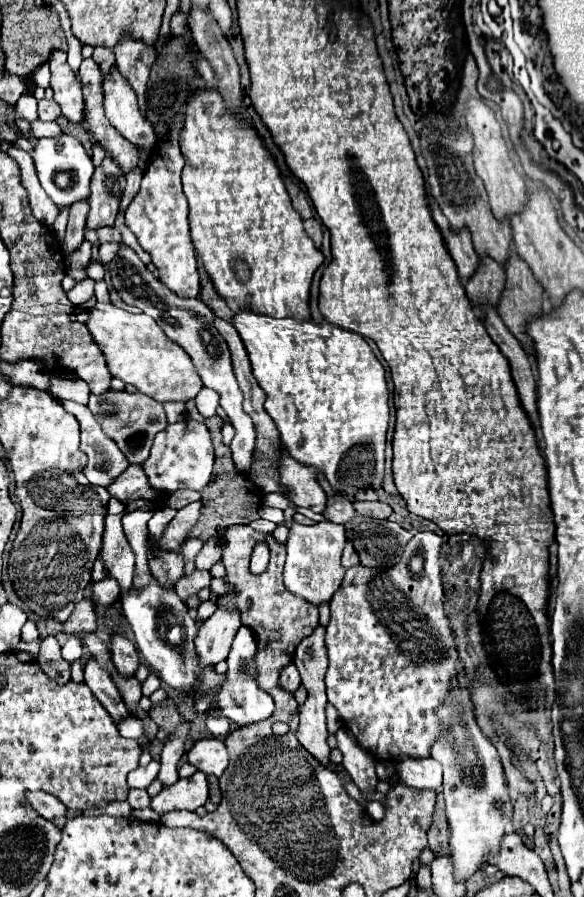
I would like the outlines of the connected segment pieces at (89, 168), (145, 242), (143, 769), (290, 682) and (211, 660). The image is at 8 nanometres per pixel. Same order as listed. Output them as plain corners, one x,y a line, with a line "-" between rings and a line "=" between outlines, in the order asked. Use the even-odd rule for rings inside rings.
60,134
56,138
40,138
36,140
34,148
32,148
32,160
34,160
34,168
38,174
38,180
42,184
42,188
46,190
46,194
52,198
52,202
60,208
64,206
72,206
78,200
86,200
90,196
90,178
94,172
94,164
90,160
90,156
86,154
84,146
70,134
-
58,172
70,172
72,174
72,182
68,188
58,188
54,184
54,174
=
182,114
176,116
168,140
162,146
158,142
152,148
154,158
150,158
148,168
144,170
140,192
126,210
126,226
136,234
138,244
152,256
152,264
160,274
160,282
166,284
166,288
180,298
196,298
200,292
200,282
188,228
188,202
180,184
180,172
184,166
184,158
178,148
180,128
182,128
=
152,760
148,766
138,766
136,770
132,770
128,774
128,786
130,788
148,788
150,782
158,776
160,770
160,762
=
292,664
290,668
282,670
282,688
296,692
298,686
300,686
300,676
298,676
298,670
294,668
294,664
=
218,608
202,626
196,636
196,654
200,668
216,666
226,660
232,640
240,628
238,612

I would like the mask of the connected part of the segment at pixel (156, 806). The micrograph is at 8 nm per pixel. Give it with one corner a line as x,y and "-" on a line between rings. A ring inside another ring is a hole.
196,772
190,778
180,778
170,786
164,786
160,794
152,798
152,810
158,814
166,814
172,810
188,810
204,806
208,800
208,782
202,772

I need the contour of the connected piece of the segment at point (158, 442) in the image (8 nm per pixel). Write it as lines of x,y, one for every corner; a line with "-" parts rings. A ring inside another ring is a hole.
186,418
182,422
168,424
162,432
158,432
152,444
150,458
142,464
142,470
148,476
148,484
156,492
170,494
180,488
202,490
210,482
212,466
214,466
214,448
208,428
202,422

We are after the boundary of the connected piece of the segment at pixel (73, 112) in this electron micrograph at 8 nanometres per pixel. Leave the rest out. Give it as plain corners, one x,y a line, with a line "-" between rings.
54,50
50,54
48,64
52,70
50,86
54,90
54,100
62,108
62,116
66,116
70,122
82,122
84,120
82,86
66,62
66,52

